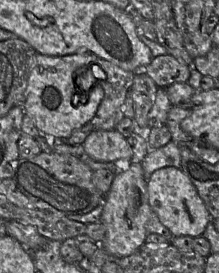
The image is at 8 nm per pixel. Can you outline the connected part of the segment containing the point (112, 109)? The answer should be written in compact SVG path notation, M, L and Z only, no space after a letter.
M101 58L89 67L97 79L97 84L104 90L103 100L95 116L88 122L92 126L91 132L115 130L125 117L123 105L130 94L135 73Z

